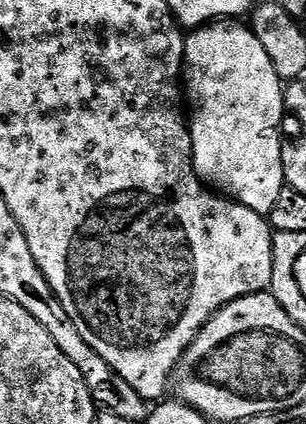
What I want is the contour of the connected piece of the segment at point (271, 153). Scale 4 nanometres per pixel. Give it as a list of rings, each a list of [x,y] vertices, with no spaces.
[[[214,21],[191,30],[186,35],[184,60],[184,95],[188,100],[188,122],[192,137],[194,172],[207,187],[263,217],[269,216],[276,197],[286,182],[282,168],[282,115],[284,116],[284,84],[276,77],[264,45],[238,21]]]

